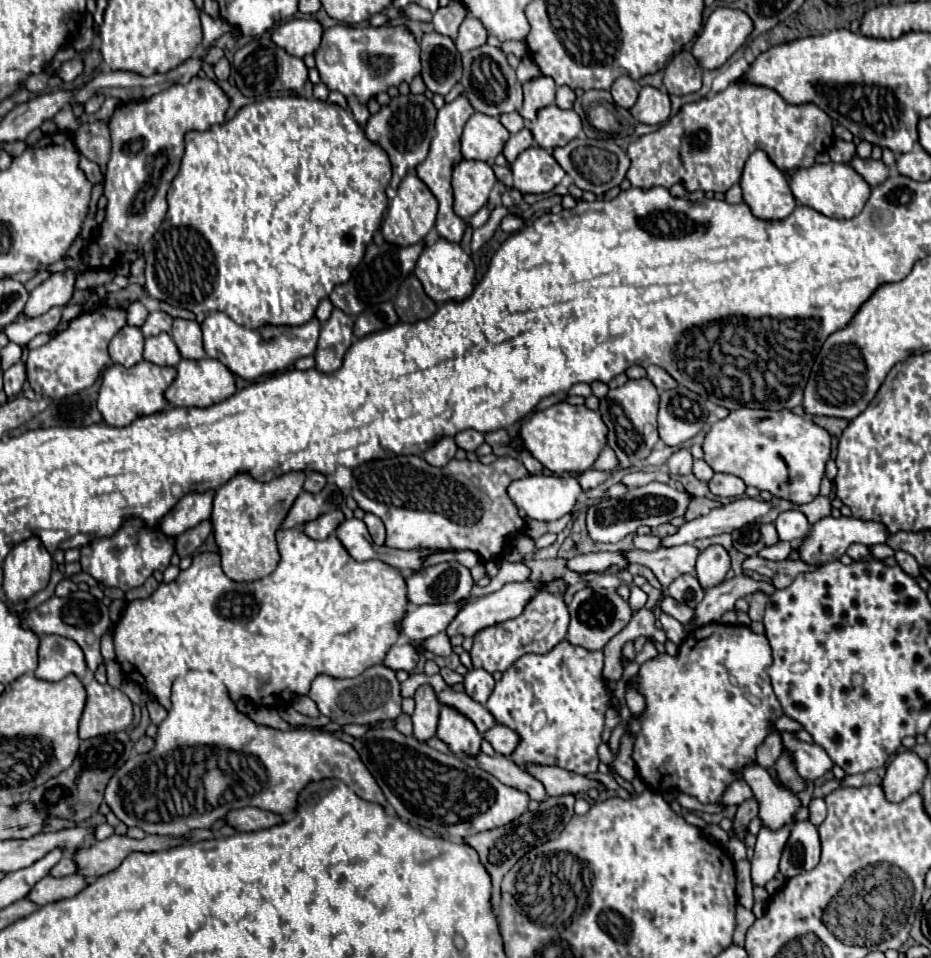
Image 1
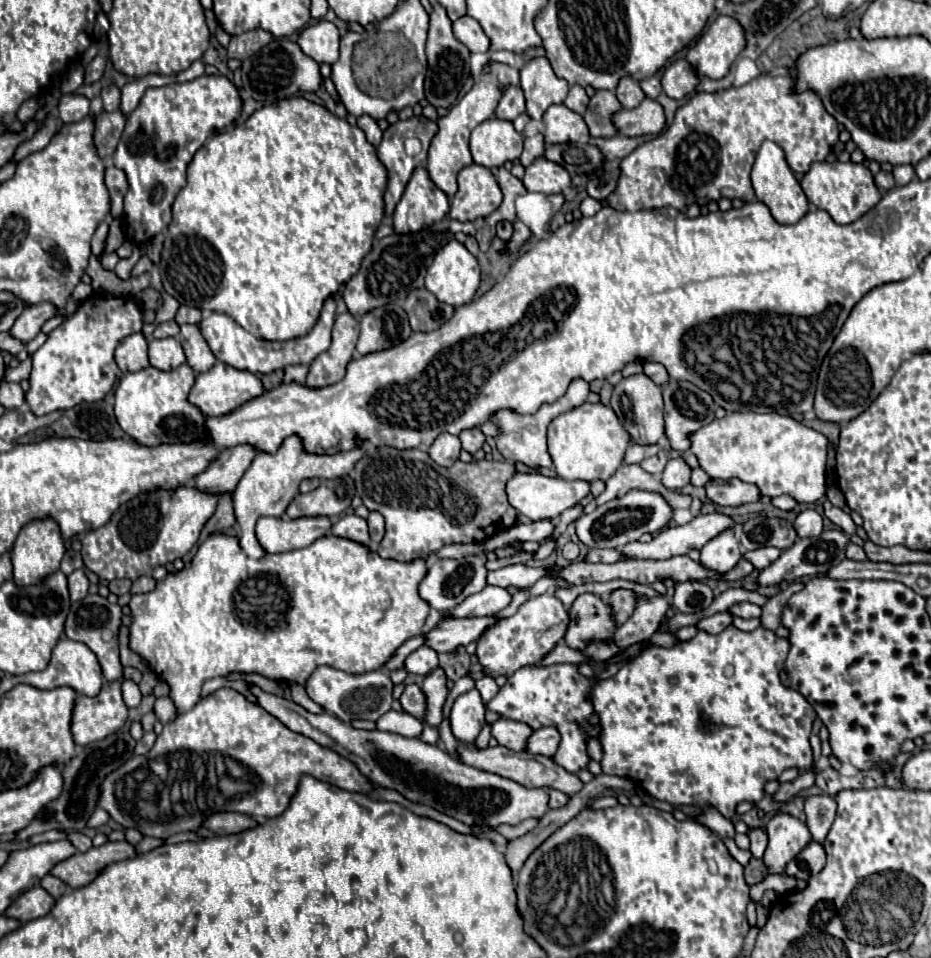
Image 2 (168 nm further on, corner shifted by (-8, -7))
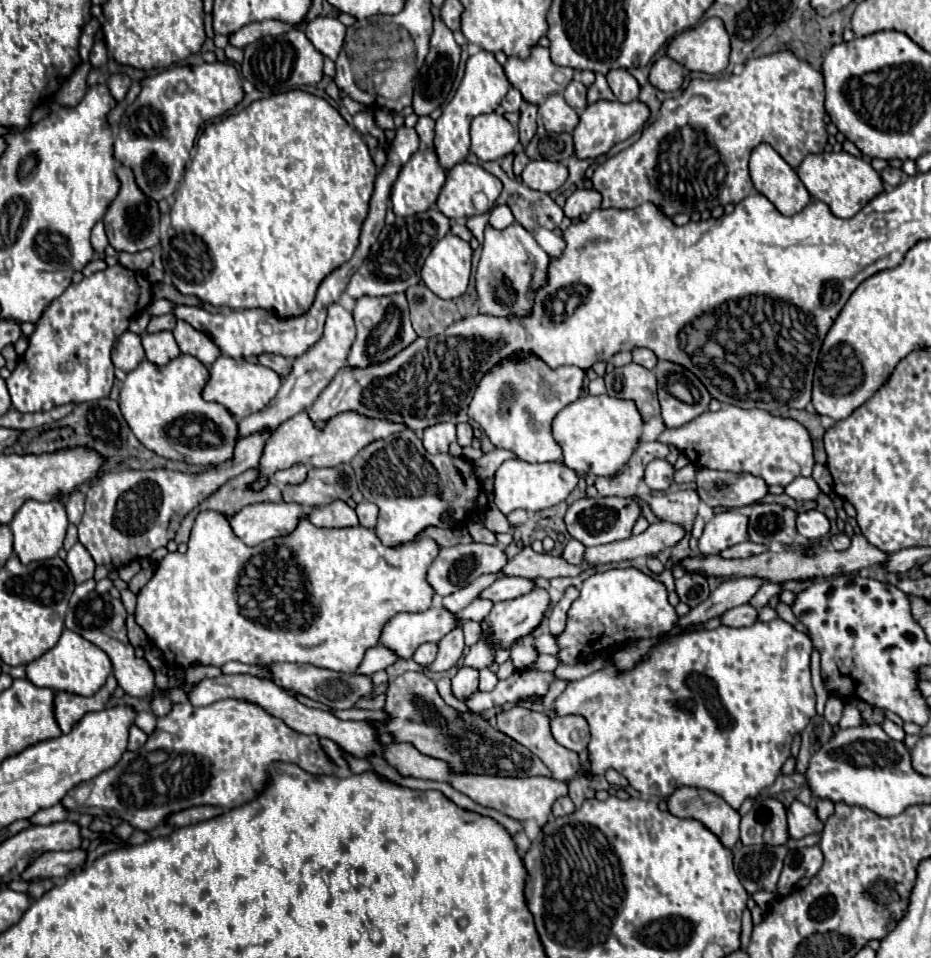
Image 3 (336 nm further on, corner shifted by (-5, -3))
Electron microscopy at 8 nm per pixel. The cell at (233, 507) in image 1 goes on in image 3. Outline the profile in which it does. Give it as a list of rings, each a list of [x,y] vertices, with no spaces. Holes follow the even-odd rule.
[[[302,411],[296,417],[284,421],[284,425],[280,425],[280,429],[274,429],[268,437],[258,465],[258,479],[250,483],[250,489],[262,491],[272,481],[276,471],[290,469],[298,463],[308,467],[336,467],[340,463],[350,463],[352,457],[360,453],[370,441],[388,437],[400,429],[404,429],[404,425],[392,425],[390,421],[372,421],[368,417],[360,417],[360,413],[340,413],[332,417],[332,421],[328,421],[324,431],[318,431],[308,419],[306,411]]]

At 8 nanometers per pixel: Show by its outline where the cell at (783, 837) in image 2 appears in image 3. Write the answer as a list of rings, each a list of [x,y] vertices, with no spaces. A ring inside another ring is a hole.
[[[794,801],[788,809],[788,835],[790,839],[802,839],[810,833],[820,833],[822,831],[822,821],[816,817],[814,809],[808,805],[802,805],[800,801]]]

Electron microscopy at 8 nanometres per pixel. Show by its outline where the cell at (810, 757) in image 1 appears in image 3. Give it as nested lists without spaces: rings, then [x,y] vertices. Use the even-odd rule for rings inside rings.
[[[774,619],[768,623],[754,623],[754,625],[738,627],[738,629],[720,625],[712,631],[694,631],[694,633],[686,633],[686,635],[678,635],[668,641],[662,641],[660,645],[652,647],[646,659],[636,663],[632,669],[620,671],[616,665],[608,665],[580,681],[568,683],[566,691],[554,701],[554,709],[556,709],[556,715],[580,715],[588,721],[588,727],[590,727],[588,755],[590,755],[592,771],[596,775],[604,775],[608,769],[616,769],[630,781],[630,785],[636,791],[640,791],[646,797],[666,799],[680,787],[708,789],[720,795],[732,809],[740,809],[740,805],[746,799],[754,799],[762,789],[774,783],[774,777],[780,775],[780,769],[788,759],[788,751],[794,737],[802,733],[806,725],[810,723],[810,719],[816,715],[816,693],[810,681],[810,655],[812,655],[812,641],[808,641],[808,635],[796,631],[792,625],[788,625],[782,619]]]

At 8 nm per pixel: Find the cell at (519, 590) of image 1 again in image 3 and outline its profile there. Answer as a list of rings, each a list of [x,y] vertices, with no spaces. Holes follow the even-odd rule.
[[[430,607],[424,613],[400,613],[400,615],[392,617],[392,621],[388,621],[388,625],[384,627],[384,633],[380,637],[380,643],[386,645],[386,647],[390,647],[392,651],[396,651],[398,657],[410,659],[412,653],[422,643],[438,643],[444,635],[448,635],[458,625],[460,625],[458,617],[454,613],[450,613],[446,607]]]

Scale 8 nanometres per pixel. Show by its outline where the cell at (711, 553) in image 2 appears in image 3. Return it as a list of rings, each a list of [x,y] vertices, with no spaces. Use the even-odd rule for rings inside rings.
[[[734,509],[718,513],[712,521],[704,525],[704,533],[698,539],[698,549],[702,555],[718,555],[720,551],[734,547],[748,539],[748,517]]]

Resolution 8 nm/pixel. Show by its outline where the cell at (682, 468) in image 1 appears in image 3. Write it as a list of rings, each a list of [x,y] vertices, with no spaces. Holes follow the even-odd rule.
[[[654,459],[646,467],[644,481],[652,491],[666,491],[674,483],[674,465],[666,459]]]

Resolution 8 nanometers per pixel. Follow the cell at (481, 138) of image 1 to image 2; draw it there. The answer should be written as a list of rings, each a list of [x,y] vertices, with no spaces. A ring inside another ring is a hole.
[[[491,117],[491,119],[483,121],[483,123],[479,123],[471,131],[471,155],[473,155],[473,161],[477,165],[483,165],[487,169],[501,167],[507,161],[519,159],[521,151],[523,151],[523,135],[515,131],[511,121],[499,121],[497,117]]]

